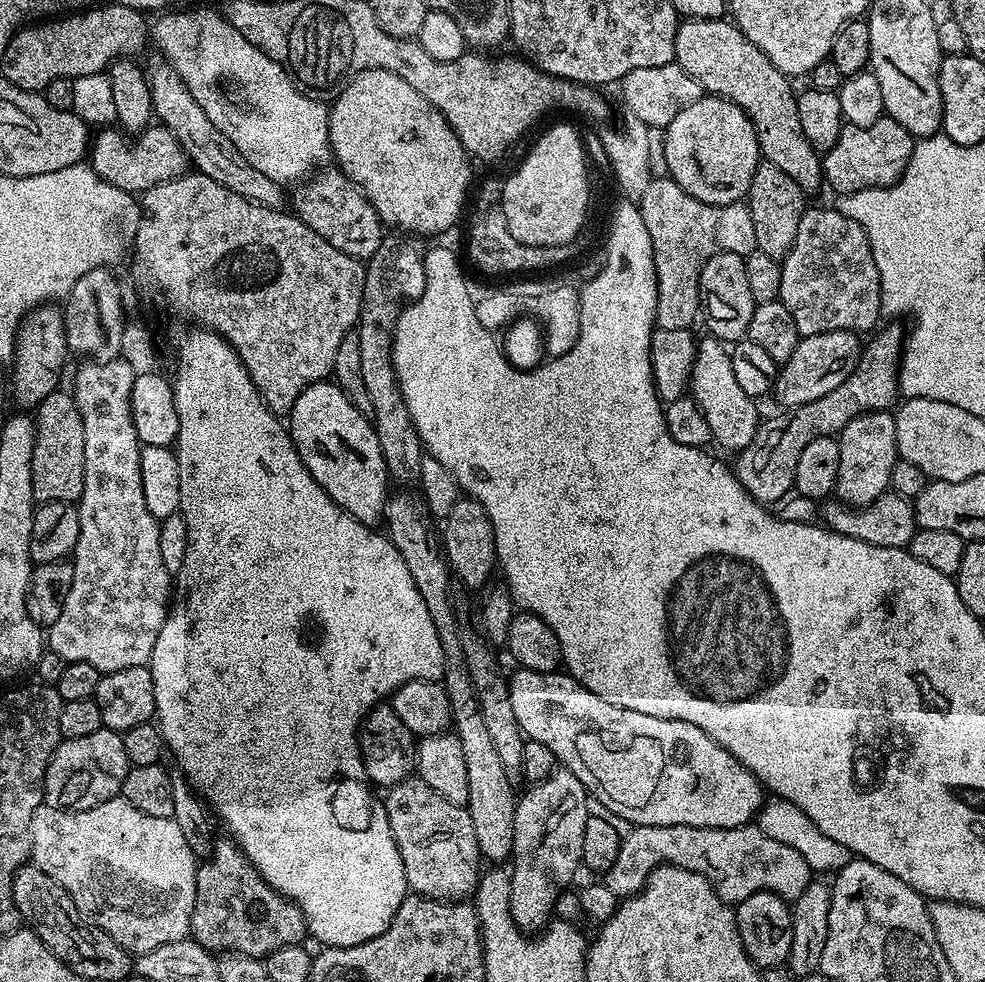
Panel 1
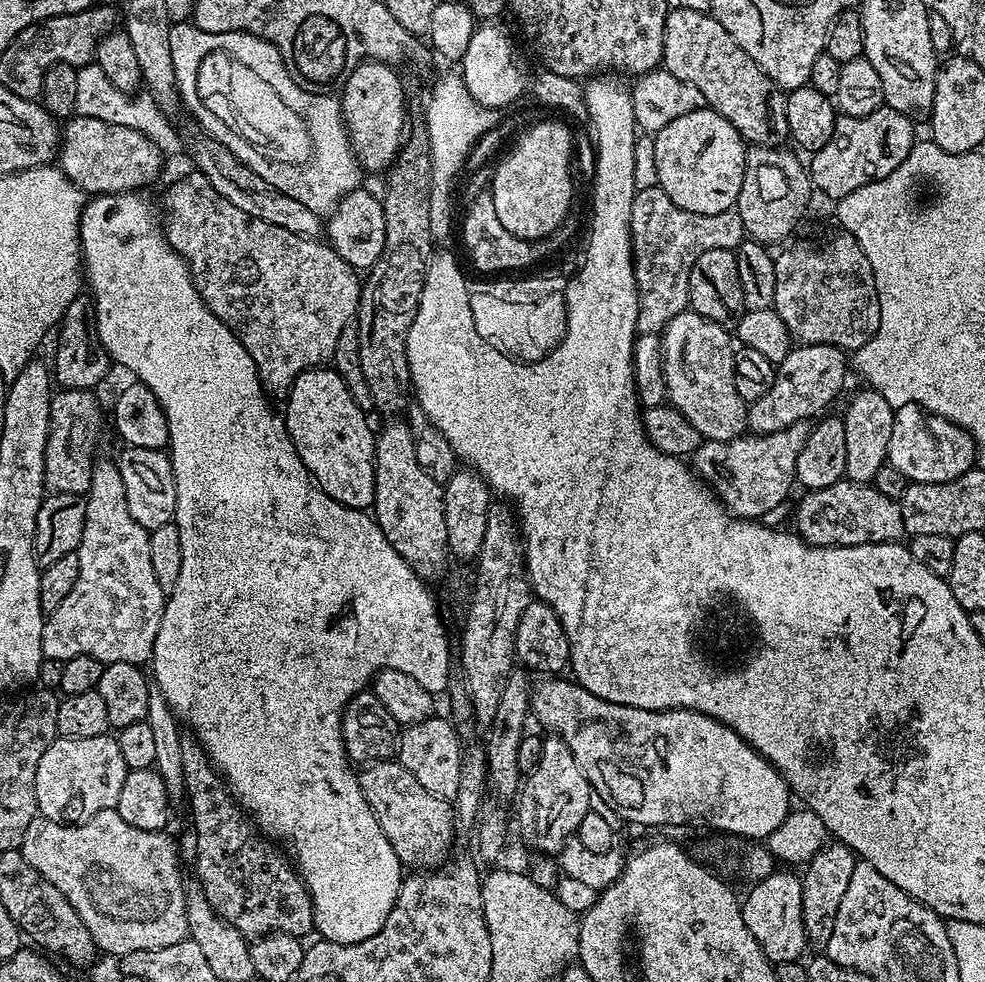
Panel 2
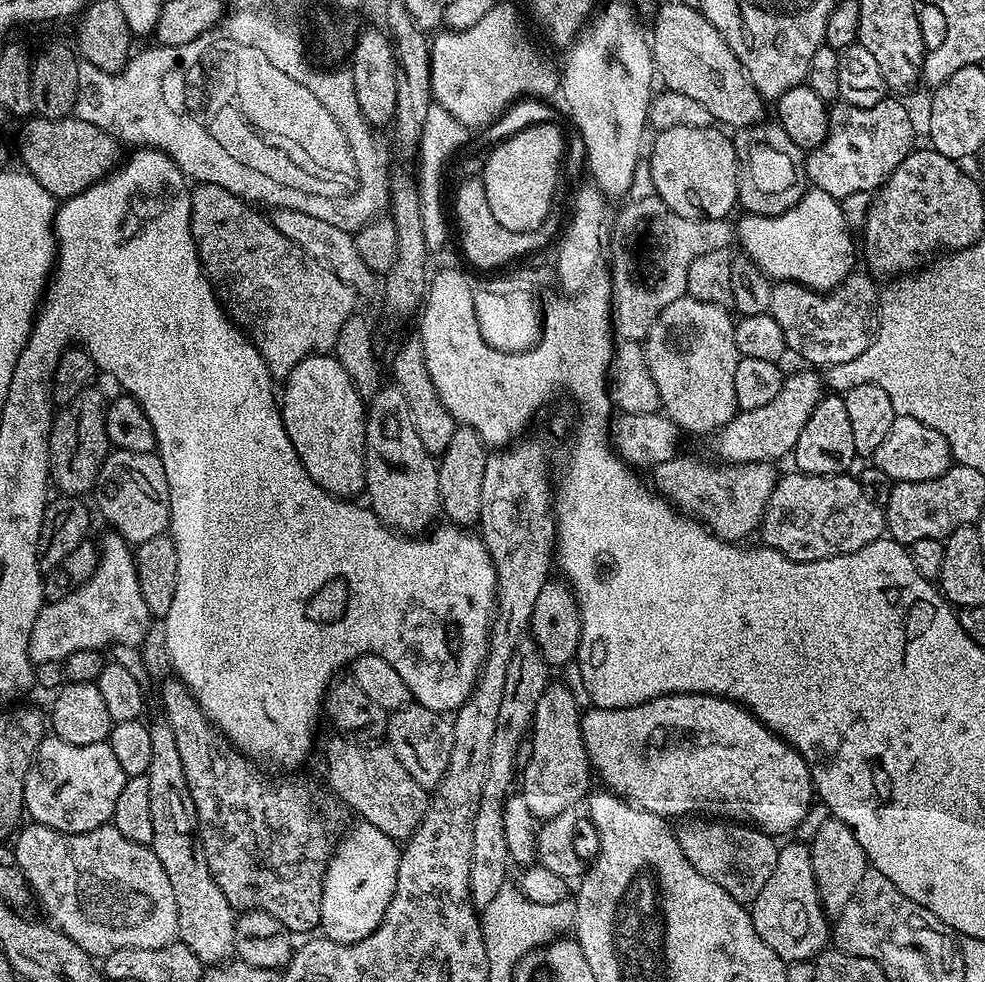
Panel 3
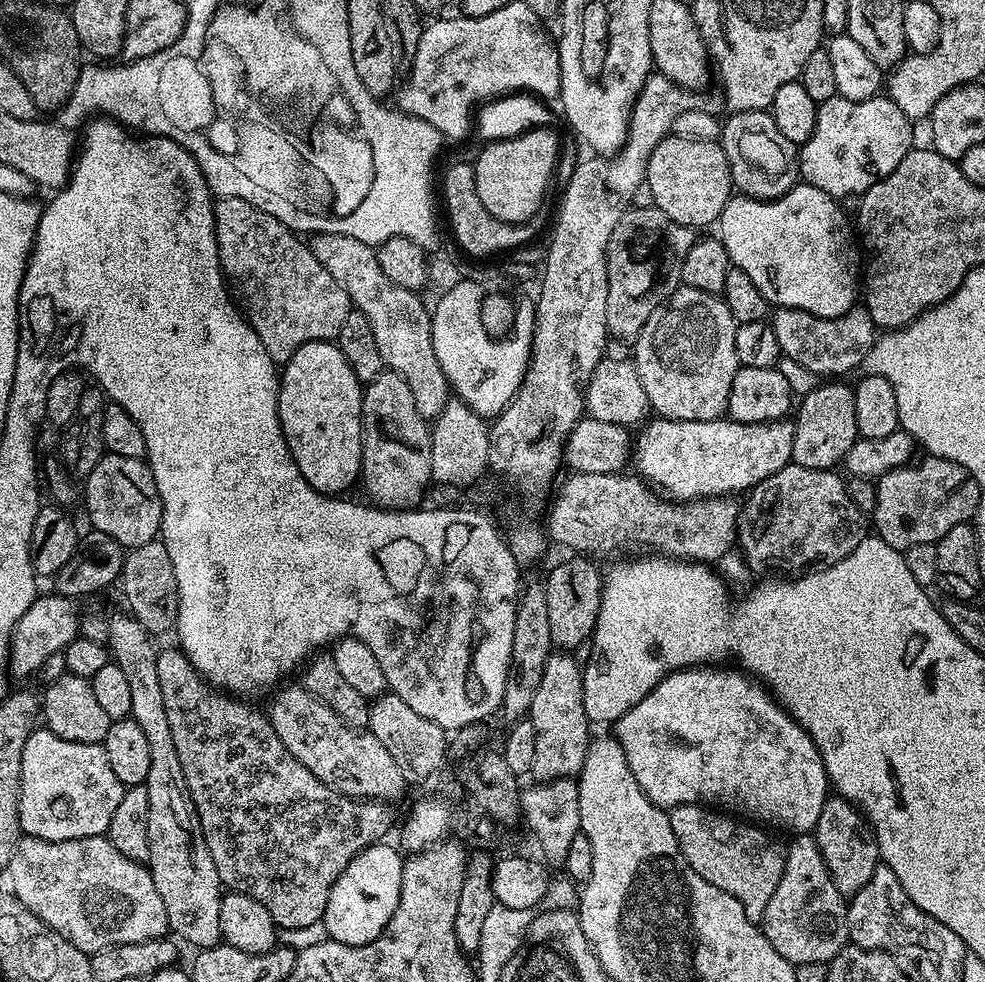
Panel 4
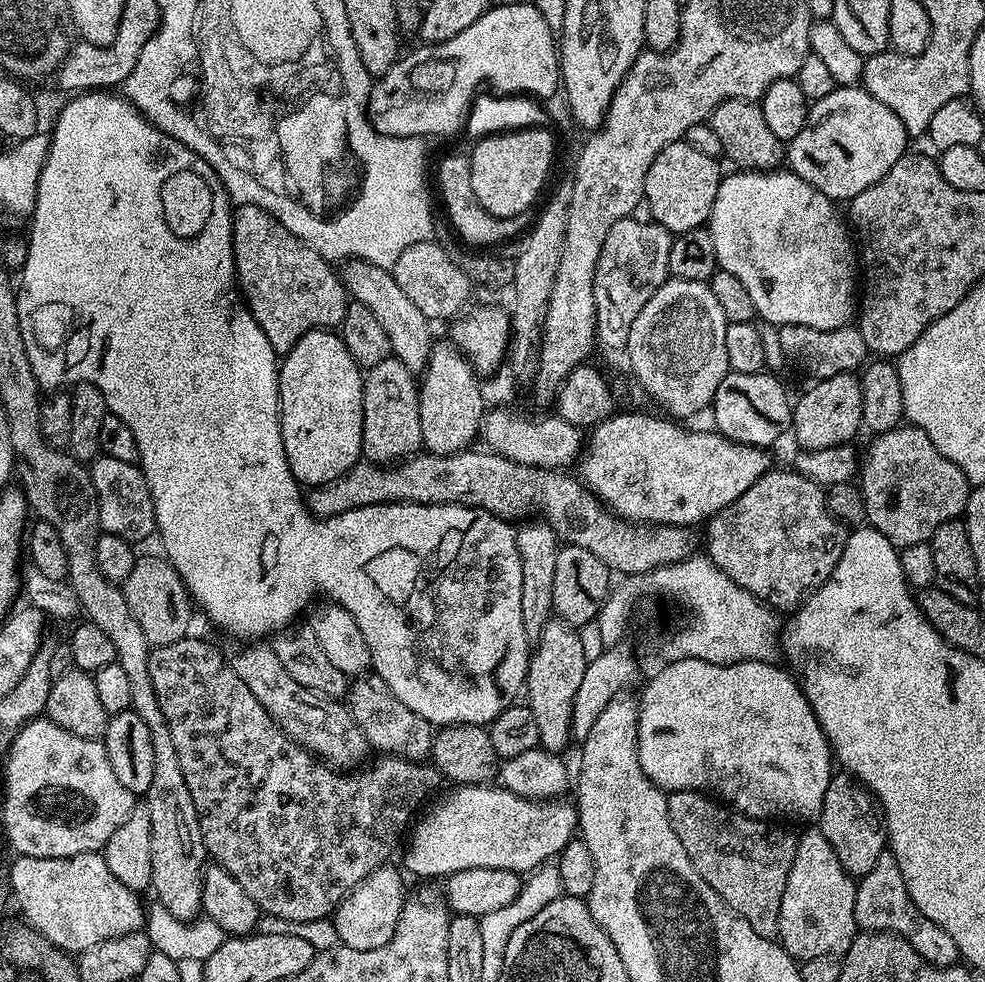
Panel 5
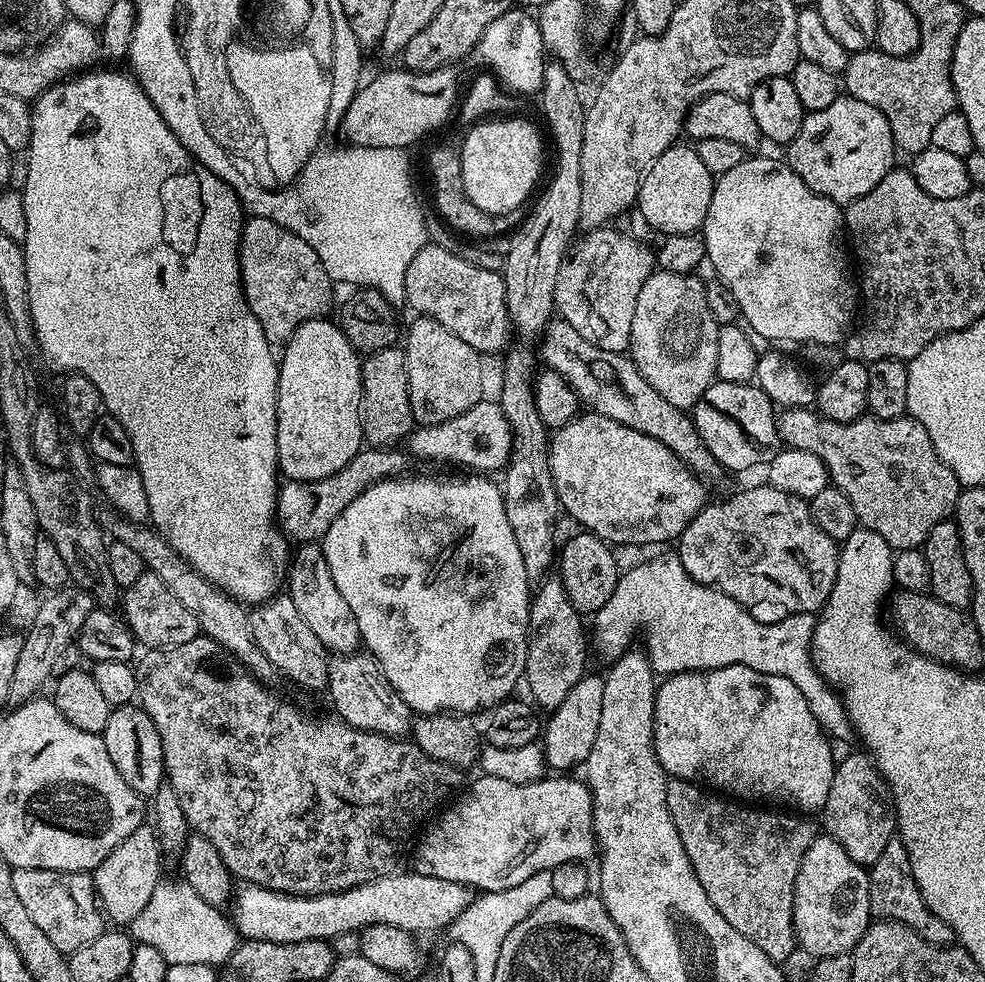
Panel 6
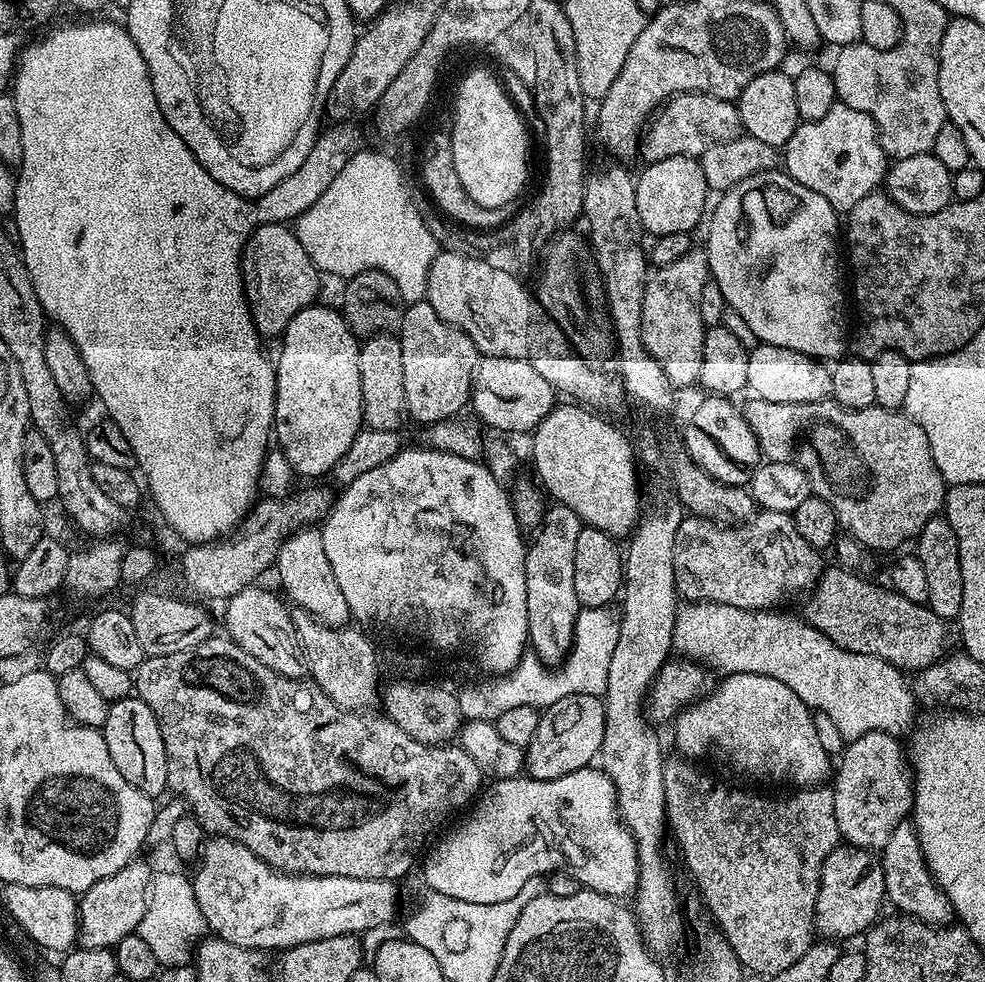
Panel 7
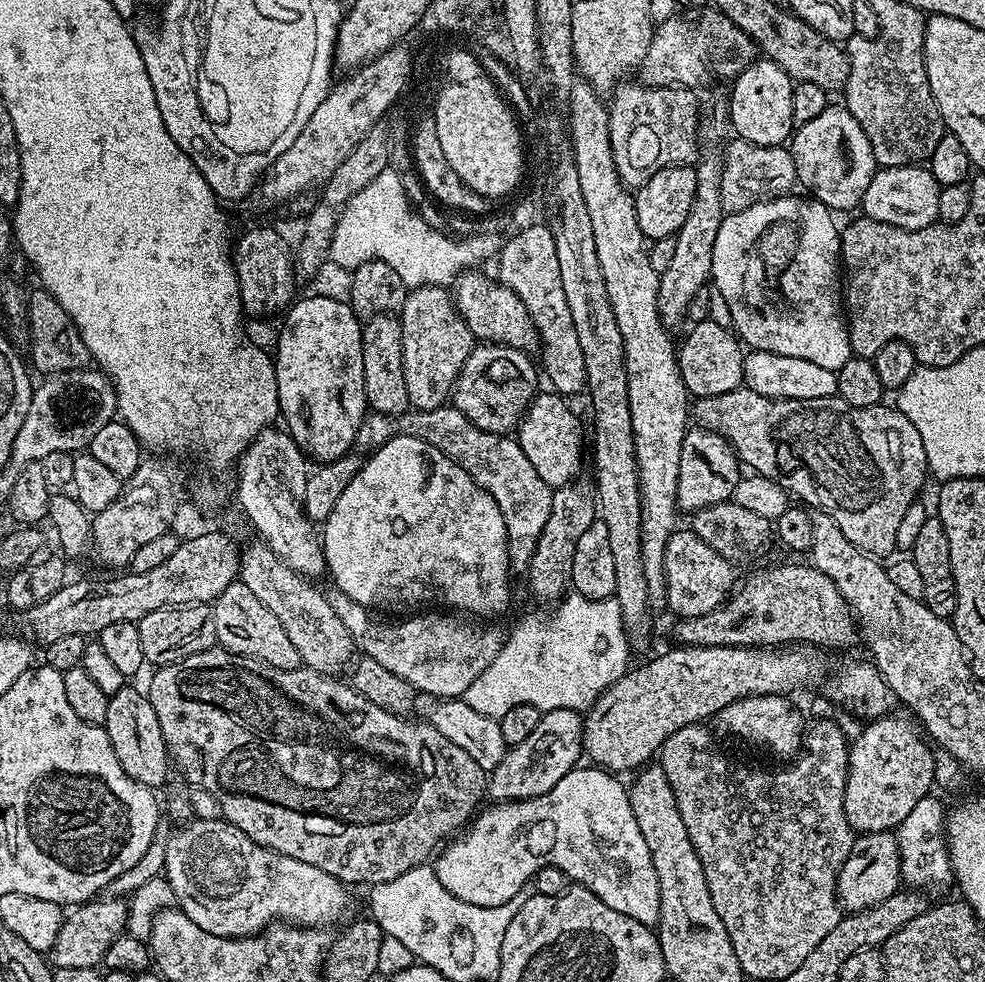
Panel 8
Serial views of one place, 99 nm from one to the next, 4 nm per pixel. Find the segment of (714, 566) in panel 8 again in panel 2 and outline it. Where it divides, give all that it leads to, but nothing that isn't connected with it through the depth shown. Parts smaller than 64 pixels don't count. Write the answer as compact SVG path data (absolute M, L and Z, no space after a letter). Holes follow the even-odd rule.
M845 478L825 488L805 491L803 495L796 508L794 532L815 548L894 544L905 535L899 503L886 498L886 494L878 494L872 484L855 484Z

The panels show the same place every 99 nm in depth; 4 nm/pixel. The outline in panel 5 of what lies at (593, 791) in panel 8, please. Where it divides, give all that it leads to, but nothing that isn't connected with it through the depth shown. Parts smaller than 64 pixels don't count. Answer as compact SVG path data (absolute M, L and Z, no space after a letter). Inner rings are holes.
M461 784L451 789L445 800L440 800L424 817L415 821L404 852L404 864L416 876L447 878L458 870L489 868L527 874L540 867L549 858L555 858L574 839L578 832L575 803L564 798L527 800L503 786Z

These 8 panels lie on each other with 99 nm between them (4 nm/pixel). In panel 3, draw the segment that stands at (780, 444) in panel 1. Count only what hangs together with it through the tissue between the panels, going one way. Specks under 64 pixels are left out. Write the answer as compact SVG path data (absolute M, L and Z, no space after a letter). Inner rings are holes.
M678 454L672 460L657 464L651 469L651 483L655 491L659 492L665 500L671 502L681 512L699 520L708 531L715 534L720 540L729 542L744 542L748 535L755 533L760 527L760 518L770 502L770 494L774 494L774 486L778 479L777 465L767 464L729 464L727 462L715 462L699 460L696 456L684 456Z

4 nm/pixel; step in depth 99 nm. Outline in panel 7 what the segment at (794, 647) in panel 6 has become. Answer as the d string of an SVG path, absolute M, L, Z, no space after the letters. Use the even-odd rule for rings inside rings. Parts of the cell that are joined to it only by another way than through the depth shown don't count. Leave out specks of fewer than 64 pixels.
M694 600L684 602L677 607L676 621L674 622L674 638L672 639L673 649L681 657L697 661L709 669L721 668L721 673L741 672L742 674L762 674L766 678L778 678L778 682L782 682L782 686L790 686L790 690L794 690L794 694L798 694L798 698L802 698L802 702L807 708L811 708L813 713L825 716L830 723L836 727L838 735L844 739L844 742L851 742L862 738L862 734L870 734L871 732L889 732L891 736L897 738L903 737L903 732L906 728L913 727L912 719L916 716L916 704L918 705L917 697L914 695L913 685L910 683L901 669L896 668L890 662L886 662L877 656L870 654L854 654L850 650L846 650L842 646L838 646L834 642L830 642L830 638L826 638L826 634L822 634L822 630L818 630L807 620L796 616L783 616L780 610L753 610L750 608L739 608L738 606L730 606L729 604L719 604L713 600Z

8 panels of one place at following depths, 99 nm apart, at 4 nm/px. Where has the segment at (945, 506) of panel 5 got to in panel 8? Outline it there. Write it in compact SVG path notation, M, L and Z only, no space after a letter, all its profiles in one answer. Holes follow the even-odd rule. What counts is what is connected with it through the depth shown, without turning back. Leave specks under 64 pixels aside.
M741 386L726 394L697 399L691 405L690 412L699 427L711 428L712 431L725 436L729 446L736 451L737 457L747 467L749 464L752 467L749 469L755 475L768 476L772 480L781 480L785 488L791 490L795 495L797 492L805 500L801 500L805 505L825 512L827 516L834 518L838 530L842 530L842 534L846 534L846 538L854 547L859 548L862 552L867 552L870 556L884 558L888 551L893 551L896 548L898 522L902 522L906 510L910 510L910 506L921 495L920 487L923 486L924 479L929 479L930 476L926 462L926 446L922 446L922 437L919 436L918 430L914 430L914 422L910 422L910 418L906 418L906 414L902 414L899 407L887 408L886 405L887 403L881 402L869 408L859 408L858 406L850 406L837 395L826 398L810 398L809 400L776 400L772 396L763 396L754 390Z

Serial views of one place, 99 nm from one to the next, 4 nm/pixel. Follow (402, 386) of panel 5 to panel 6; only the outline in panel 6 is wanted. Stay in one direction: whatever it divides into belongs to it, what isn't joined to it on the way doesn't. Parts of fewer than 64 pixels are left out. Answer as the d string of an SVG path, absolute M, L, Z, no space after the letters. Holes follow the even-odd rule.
M393 346L386 350L367 353L363 357L360 381L364 387L362 415L364 438L372 446L396 446L405 439L414 427L408 393L408 375L404 349Z

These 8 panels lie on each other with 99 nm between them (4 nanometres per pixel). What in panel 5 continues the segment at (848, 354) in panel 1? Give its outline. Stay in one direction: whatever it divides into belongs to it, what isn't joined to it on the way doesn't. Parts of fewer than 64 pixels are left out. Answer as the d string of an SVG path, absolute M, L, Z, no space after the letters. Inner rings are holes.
M620 410L609 416L608 419L601 420L591 429L590 435L587 437L586 447L578 461L579 479L585 488L595 492L607 507L625 520L631 520L637 524L676 524L679 528L697 526L696 524L700 523L700 525L703 525L709 518L718 515L723 508L730 506L730 502L742 498L742 494L746 494L746 490L750 490L750 486L754 486L754 482L758 482L758 478L762 478L765 472L773 467L772 460L768 457L769 453L763 448L755 448L749 444L735 444L733 440L727 440L725 436L721 436L715 430L687 432L680 425L683 423L675 422L670 418L663 419L659 420L656 416L647 416L644 412L623 412L623 410Z

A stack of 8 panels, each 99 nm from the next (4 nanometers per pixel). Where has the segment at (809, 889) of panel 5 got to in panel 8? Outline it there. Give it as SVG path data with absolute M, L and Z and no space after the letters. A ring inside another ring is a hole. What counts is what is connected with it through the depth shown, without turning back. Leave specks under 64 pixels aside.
M865 832L857 835L836 883L836 898L841 909L861 912L878 906L878 902L886 902L886 898L901 891L901 888L900 851L895 835L892 832Z

